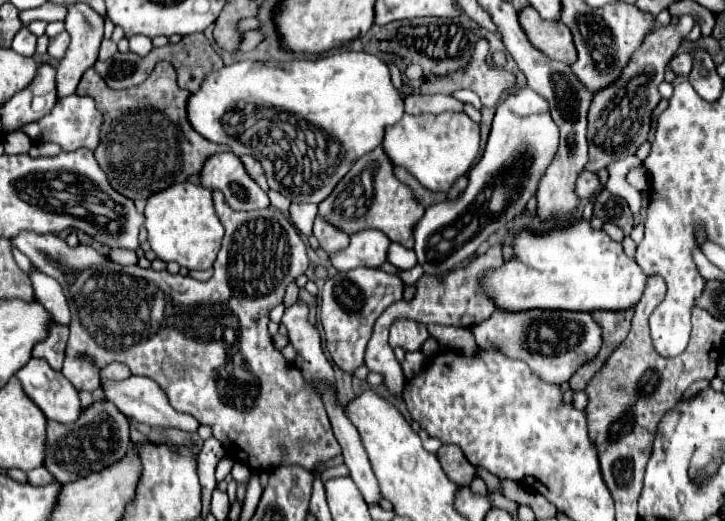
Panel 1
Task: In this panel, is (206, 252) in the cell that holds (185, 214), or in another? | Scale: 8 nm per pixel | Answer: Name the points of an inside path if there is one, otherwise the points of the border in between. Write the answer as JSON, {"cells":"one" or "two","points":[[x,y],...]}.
{"cells":"one","points":[[193,225]]}

